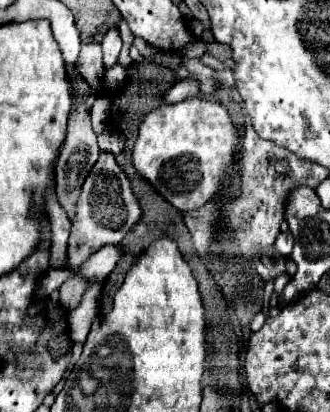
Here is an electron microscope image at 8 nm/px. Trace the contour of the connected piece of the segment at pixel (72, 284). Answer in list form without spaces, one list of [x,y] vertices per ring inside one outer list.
[[[78,276],[66,280],[62,286],[60,286],[60,304],[66,308],[66,310],[74,310],[84,294],[84,288],[86,288],[86,282]]]

